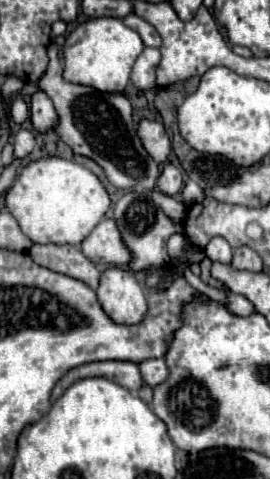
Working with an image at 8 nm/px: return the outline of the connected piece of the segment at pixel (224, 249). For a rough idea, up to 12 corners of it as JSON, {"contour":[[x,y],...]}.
{"contour":[[220,236],[204,248],[212,262],[230,264],[232,248]]}

